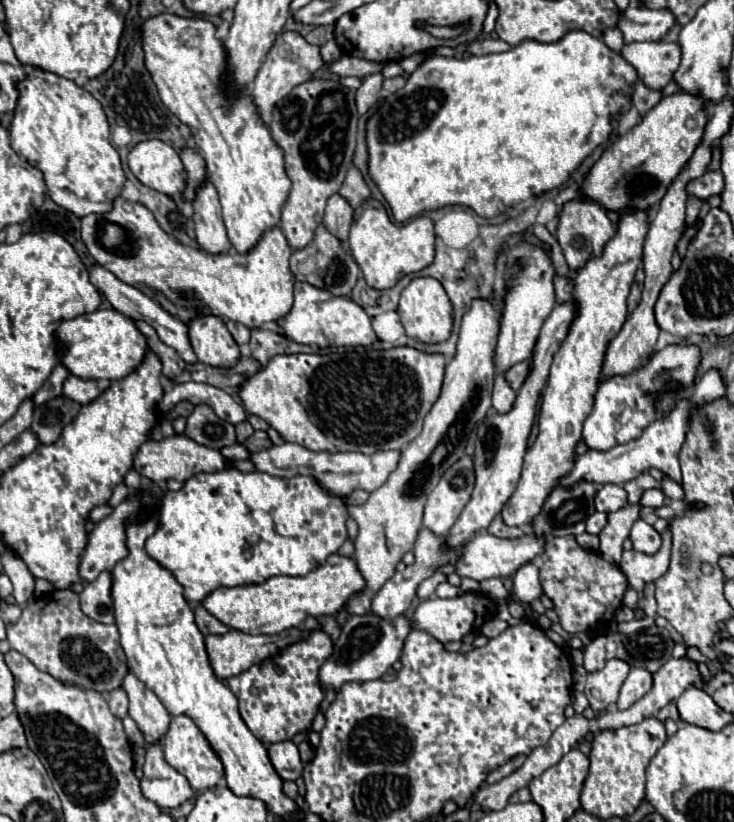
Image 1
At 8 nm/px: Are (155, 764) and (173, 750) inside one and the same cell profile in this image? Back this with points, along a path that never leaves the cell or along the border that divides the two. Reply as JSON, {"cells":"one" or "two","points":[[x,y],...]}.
{"cells":"two","points":[[161,745],[166,762],[188,779],[190,786],[192,786],[196,794]]}

